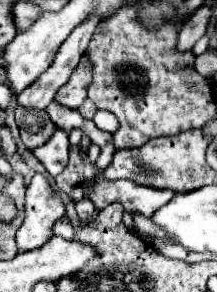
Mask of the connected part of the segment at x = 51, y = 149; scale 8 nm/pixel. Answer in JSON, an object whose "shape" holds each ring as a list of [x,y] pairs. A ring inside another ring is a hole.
{"shape":[[[58,129],[54,133],[54,137],[50,137],[50,141],[46,145],[32,149],[32,153],[46,167],[46,171],[52,177],[56,177],[68,165],[68,149],[70,149],[68,135]]]}

